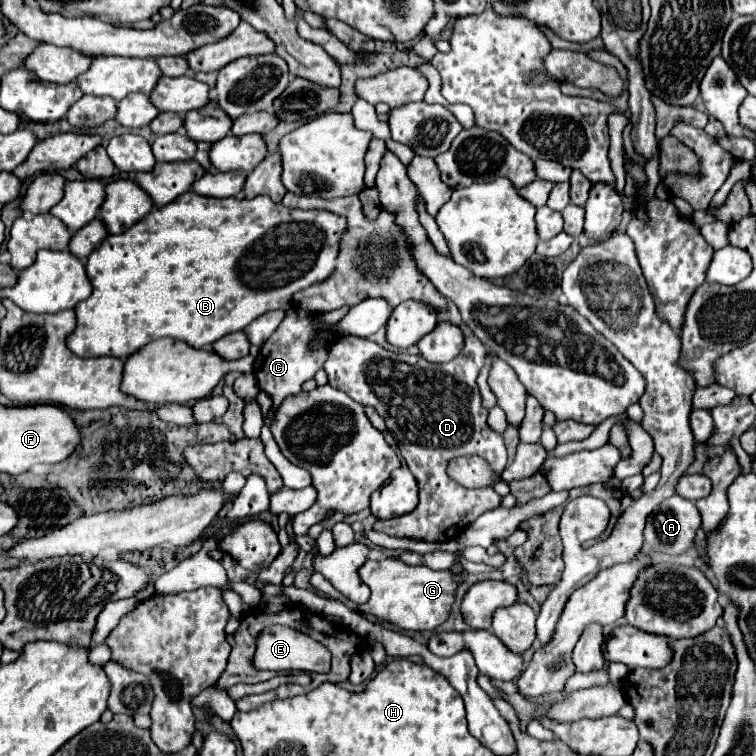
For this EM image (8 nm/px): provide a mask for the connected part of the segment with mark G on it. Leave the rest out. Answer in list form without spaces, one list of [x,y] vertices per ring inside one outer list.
[[[384,558],[384,560],[368,560],[366,564],[362,564],[362,568],[358,570],[362,582],[370,588],[370,598],[366,604],[354,604],[350,600],[346,600],[320,572],[314,572],[310,576],[310,584],[314,590],[322,592],[326,598],[334,598],[344,602],[350,610],[354,612],[362,612],[362,614],[372,614],[384,622],[392,622],[402,630],[434,630],[436,626],[440,626],[448,614],[450,614],[450,606],[454,602],[454,594],[458,584],[462,582],[462,576],[454,578],[450,572],[446,570],[430,570],[426,566],[408,566],[396,558]]]

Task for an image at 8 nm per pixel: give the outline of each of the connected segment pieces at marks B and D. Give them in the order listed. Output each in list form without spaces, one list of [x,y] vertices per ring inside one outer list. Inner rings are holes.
[[[188,190],[182,196],[178,196],[174,202],[166,204],[164,208],[154,208],[148,216],[144,216],[138,224],[128,228],[126,232],[118,236],[106,236],[106,240],[100,244],[100,248],[94,248],[94,252],[86,260],[86,274],[92,284],[92,294],[76,304],[76,328],[74,332],[66,338],[66,346],[80,358],[96,358],[96,356],[116,356],[116,358],[128,358],[134,354],[138,348],[146,346],[150,340],[156,338],[174,338],[174,340],[184,340],[192,348],[206,348],[220,340],[226,334],[244,330],[254,318],[268,310],[288,310],[292,302],[292,294],[296,290],[308,288],[310,284],[326,280],[334,272],[336,264],[336,254],[338,254],[338,234],[346,230],[346,220],[326,212],[326,210],[300,210],[300,208],[286,208],[284,204],[276,204],[270,200],[270,196],[256,196],[252,200],[246,198],[208,198],[208,196],[198,196],[196,192]]]
[[[342,336],[330,346],[330,356],[324,364],[328,384],[346,392],[362,406],[376,408],[386,428],[398,438],[400,454],[420,486],[420,504],[416,510],[398,518],[376,520],[376,532],[424,542],[448,542],[458,538],[480,514],[500,506],[500,496],[492,486],[468,490],[446,474],[452,458],[472,454],[482,456],[496,474],[506,466],[504,438],[488,426],[488,410],[482,406],[476,386],[476,376],[484,360],[486,348],[476,336],[468,336],[460,356],[446,364],[426,362],[420,354],[396,354],[368,338],[356,336]]]

